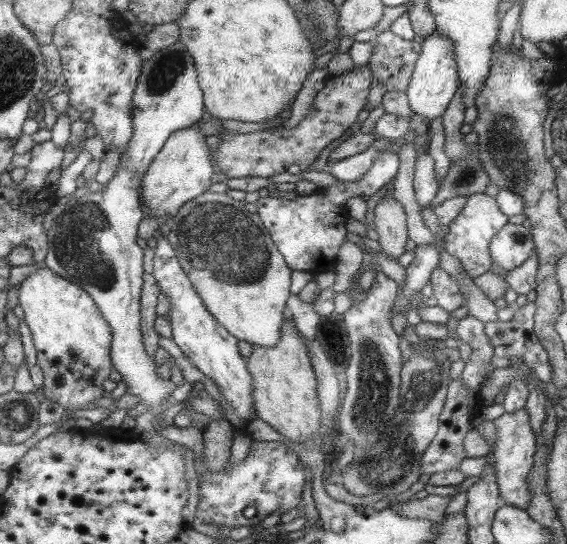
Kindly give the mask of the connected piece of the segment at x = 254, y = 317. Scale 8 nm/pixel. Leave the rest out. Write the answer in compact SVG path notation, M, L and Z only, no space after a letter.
M208 191L198 195L184 203L168 220L169 230L166 236L171 248L175 250L180 267L191 279L208 312L236 340L270 348L276 346L282 334L282 310L288 298L290 268L275 244L272 244L273 240L270 240L271 236L268 236L259 214L246 212L244 203L244 200L234 200L226 193Z

